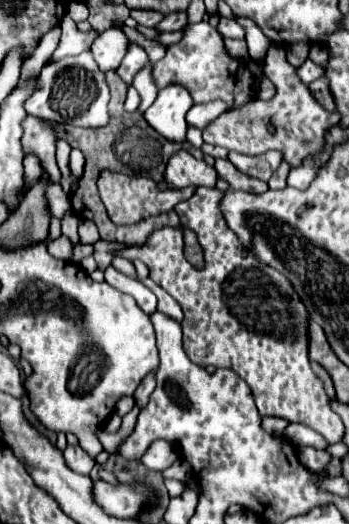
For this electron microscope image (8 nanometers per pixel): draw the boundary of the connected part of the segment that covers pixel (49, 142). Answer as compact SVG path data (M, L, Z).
M25 117L23 119L23 137L21 147L25 155L37 155L43 169L51 175L53 183L61 181L61 171L55 161L55 133L47 125L43 125L37 117Z

